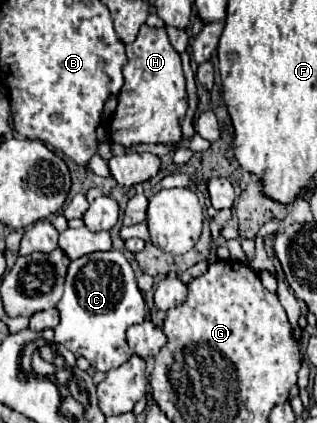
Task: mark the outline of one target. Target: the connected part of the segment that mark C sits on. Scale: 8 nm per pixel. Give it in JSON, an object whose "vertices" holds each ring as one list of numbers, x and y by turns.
{"vertices":[[98,251,70,263,60,303,60,323,54,327,56,343,84,357,96,371,110,371,124,365,134,351,126,343,126,329,146,319,146,303,136,285,134,269,122,251]]}

